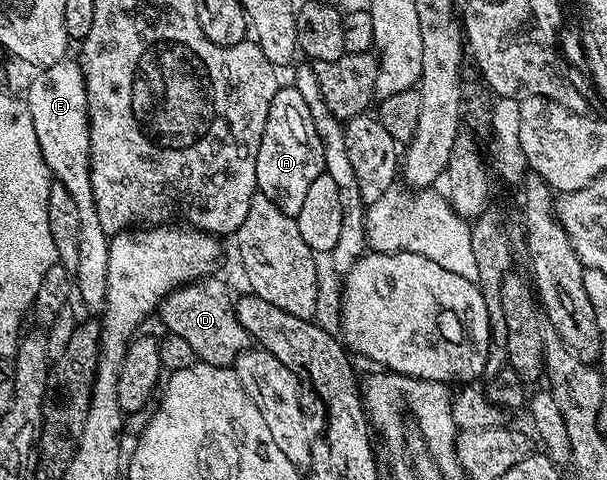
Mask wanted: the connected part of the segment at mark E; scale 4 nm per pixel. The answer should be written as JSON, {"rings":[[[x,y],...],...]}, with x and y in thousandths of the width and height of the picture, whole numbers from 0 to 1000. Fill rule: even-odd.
{"rings":[[[117,127],[87,131],[64,146],[49,173],[49,192],[40,213],[53,235],[53,260],[59,260],[59,294],[66,294],[76,348],[91,375],[104,381],[125,419],[132,444],[133,488],[161,494],[170,488],[165,452],[152,410],[148,375],[148,265],[142,244],[142,177],[137,150]]]}

